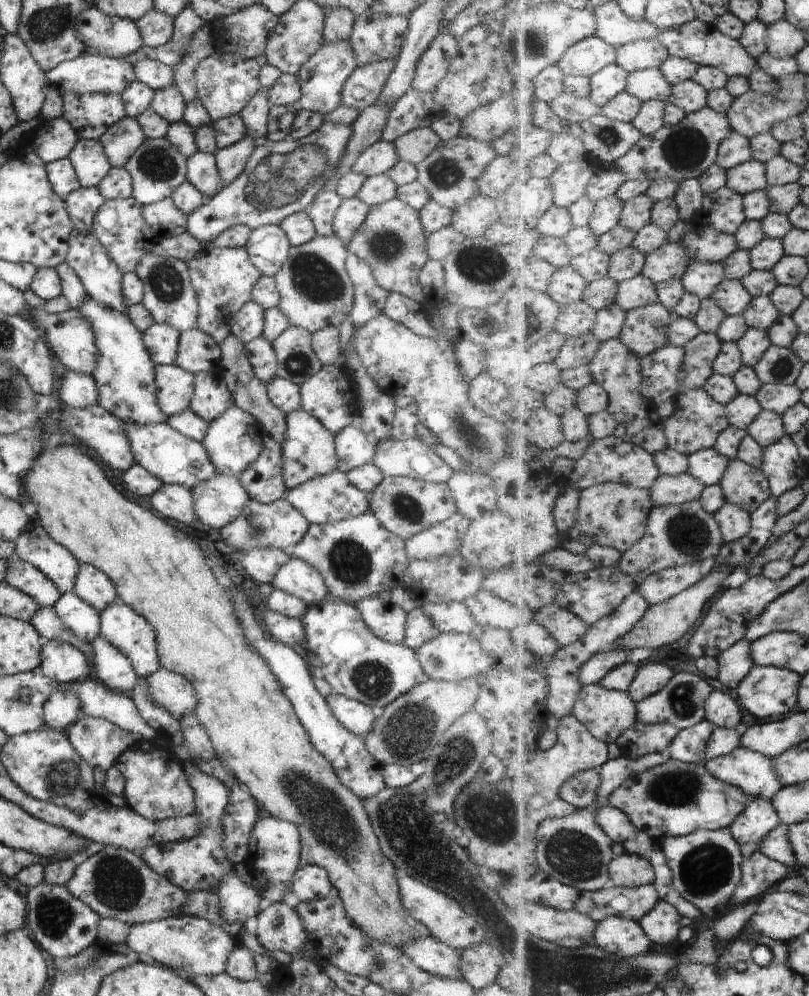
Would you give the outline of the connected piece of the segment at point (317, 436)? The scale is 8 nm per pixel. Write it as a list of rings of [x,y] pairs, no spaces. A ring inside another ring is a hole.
[[[302,410],[294,411],[285,415],[287,427],[281,442],[282,454],[282,478],[287,490],[295,489],[297,486],[312,480],[313,478],[327,475],[337,469],[337,456],[335,451],[335,436],[314,415]]]

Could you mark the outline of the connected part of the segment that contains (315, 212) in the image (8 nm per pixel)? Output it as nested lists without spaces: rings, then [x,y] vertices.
[[[320,190],[315,194],[312,210],[307,214],[314,223],[316,232],[321,237],[335,234],[333,218],[343,198],[336,191]]]

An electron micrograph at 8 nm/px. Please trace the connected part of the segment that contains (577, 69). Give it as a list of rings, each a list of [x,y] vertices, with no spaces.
[[[596,34],[570,47],[559,65],[566,75],[593,77],[605,66],[617,62],[618,51]]]

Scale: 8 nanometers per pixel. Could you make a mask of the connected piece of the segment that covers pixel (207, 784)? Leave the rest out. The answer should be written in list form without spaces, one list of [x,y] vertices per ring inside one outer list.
[[[183,761],[187,781],[194,789],[195,794],[195,812],[197,819],[201,822],[201,833],[190,840],[184,839],[177,843],[164,843],[154,845],[143,851],[136,852],[142,860],[158,874],[167,878],[173,885],[179,889],[188,891],[207,890],[217,892],[218,883],[231,873],[234,869],[225,855],[222,848],[223,841],[223,822],[221,816],[229,801],[229,792],[217,778],[208,776],[192,761]]]

